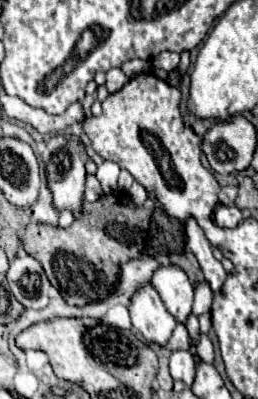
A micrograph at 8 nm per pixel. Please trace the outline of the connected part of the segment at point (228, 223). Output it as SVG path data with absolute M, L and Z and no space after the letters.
M220 204L214 210L214 222L220 228L236 228L242 222L242 212L236 206L224 206L224 204Z

